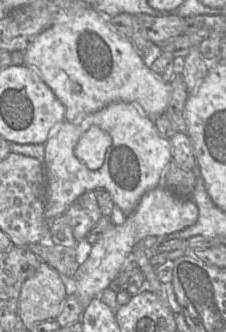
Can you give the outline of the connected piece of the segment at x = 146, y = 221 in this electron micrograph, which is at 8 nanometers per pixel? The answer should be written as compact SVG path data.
M162 185L146 192L140 199L136 208L125 216L121 224L113 224L95 242L89 255L78 268L73 279L75 294L83 309L108 288L123 262L133 251L134 246L148 236L163 236L184 230L196 223L198 219L198 207L192 198L180 198Z

